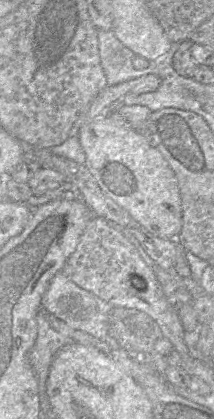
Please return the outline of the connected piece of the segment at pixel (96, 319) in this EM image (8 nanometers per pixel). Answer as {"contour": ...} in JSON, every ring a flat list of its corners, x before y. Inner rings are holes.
{"contour":[[62,270,54,275,43,295,42,308,48,314,61,319,73,329,84,331,112,346,119,346,108,334,109,313,113,306,75,284]]}

